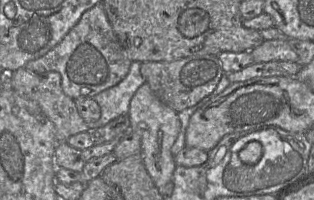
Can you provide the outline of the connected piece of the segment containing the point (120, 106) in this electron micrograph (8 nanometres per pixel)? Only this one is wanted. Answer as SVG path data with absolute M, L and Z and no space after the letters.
M132 61L129 72L122 81L93 97L100 106L101 117L97 123L89 124L90 130L102 127L119 116L128 115L130 101L134 93L145 83L140 73L141 63Z

